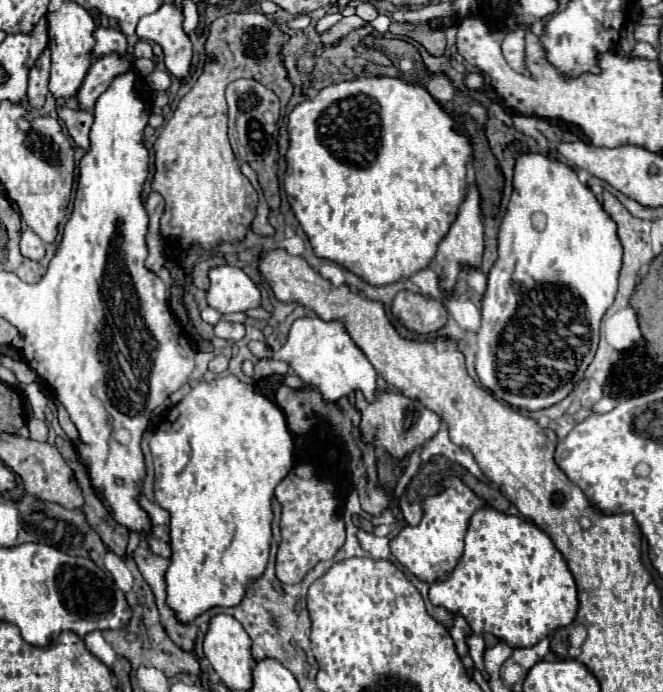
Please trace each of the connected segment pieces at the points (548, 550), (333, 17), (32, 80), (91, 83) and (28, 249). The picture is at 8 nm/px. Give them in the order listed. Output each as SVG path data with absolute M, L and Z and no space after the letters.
M483 508L471 516L461 560L447 580L431 584L429 598L435 606L443 606L445 610L461 614L475 634L489 632L511 648L535 646L555 630L569 626L575 620L579 608L575 580L563 554L559 554L551 538L533 522L527 522L519 516L509 516L495 508Z
M341 12L325 14L325 16L317 22L317 32L325 32L325 30L329 30L329 28L331 28L333 24L337 24L341 18L343 18L343 14L341 14Z
M49 48L43 50L43 54L37 58L37 64L29 76L29 88L27 88L27 98L33 108L43 108L45 98L49 94L47 90L47 66L49 66Z
M109 54L109 56L95 60L87 72L87 78L83 80L83 86L79 88L79 94L75 96L79 110L91 112L95 106L95 100L109 88L111 80L117 74L127 72L131 68L131 60L133 60L133 54L129 54L127 58L119 58L117 54Z
M25 230L21 234L21 254L37 262L45 256L45 244L33 230Z

